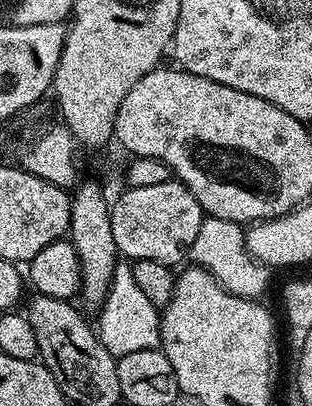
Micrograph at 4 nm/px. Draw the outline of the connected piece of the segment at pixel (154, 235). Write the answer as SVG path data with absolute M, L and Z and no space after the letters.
M171 178L167 182L159 182L159 186L126 187L125 193L111 204L111 234L115 234L115 246L122 257L134 260L150 260L163 262L170 266L177 266L189 255L189 248L195 242L195 234L199 234L199 226L203 213L199 202L187 190L184 184Z

